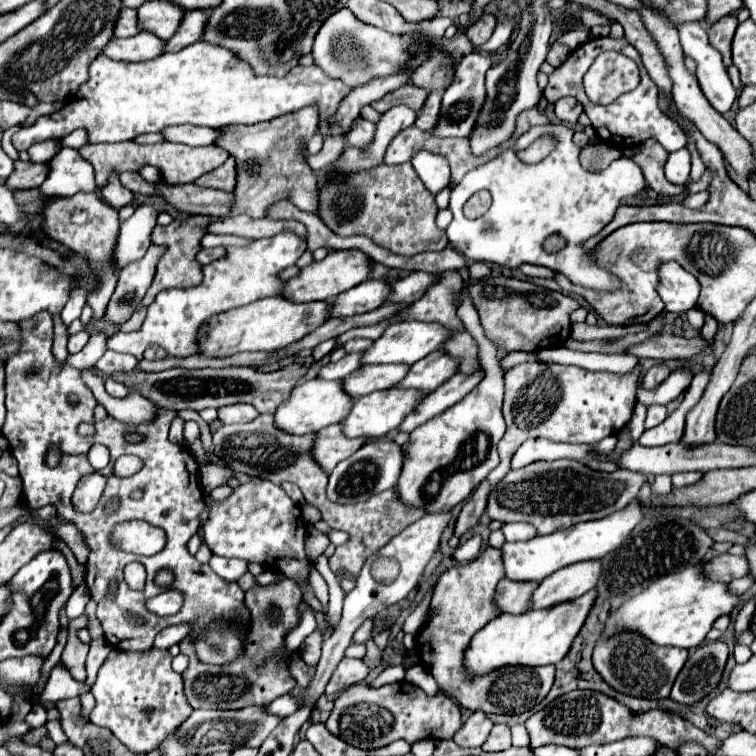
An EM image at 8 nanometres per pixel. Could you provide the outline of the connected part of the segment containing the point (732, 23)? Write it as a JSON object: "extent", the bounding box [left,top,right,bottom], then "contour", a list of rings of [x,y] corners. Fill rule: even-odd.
{"extent":[707,15,739,67],"contour":[[[725,15],[717,23],[713,23],[707,33],[709,33],[709,43],[723,55],[723,63],[729,67],[731,65],[731,41],[733,33],[737,29],[739,21],[735,15]]]}

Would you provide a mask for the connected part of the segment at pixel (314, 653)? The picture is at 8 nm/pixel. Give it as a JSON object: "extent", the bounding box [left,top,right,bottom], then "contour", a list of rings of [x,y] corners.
{"extent":[302,628,322,665],"contour":[[[316,628],[315,631],[305,639],[302,659],[307,665],[316,665],[318,663],[321,656],[322,643],[322,633],[319,628]]]}

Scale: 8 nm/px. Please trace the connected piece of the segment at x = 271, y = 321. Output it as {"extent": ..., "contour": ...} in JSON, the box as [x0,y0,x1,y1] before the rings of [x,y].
{"extent":[201,297,333,357],"contour":[[[267,297],[253,301],[245,307],[231,309],[207,321],[201,327],[201,355],[207,357],[227,357],[241,351],[277,351],[285,345],[301,341],[313,329],[323,325],[331,317],[333,303],[313,301],[313,303],[293,303],[285,297]]]}

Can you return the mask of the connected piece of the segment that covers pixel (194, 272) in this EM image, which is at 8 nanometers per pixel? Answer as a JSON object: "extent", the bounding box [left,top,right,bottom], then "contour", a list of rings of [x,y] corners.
{"extent":[133,217,211,311],"contour":[[[191,217],[187,221],[173,221],[171,225],[165,225],[165,227],[163,225],[157,225],[153,229],[151,243],[165,245],[167,251],[165,251],[165,257],[161,257],[161,261],[159,261],[159,269],[155,273],[153,285],[149,287],[149,293],[143,297],[143,301],[139,305],[133,306],[133,311],[139,311],[143,307],[149,307],[153,303],[155,295],[159,291],[163,291],[163,289],[173,289],[173,287],[187,289],[187,287],[195,287],[195,285],[201,283],[201,265],[195,261],[195,255],[201,249],[199,241],[205,235],[205,227],[207,227],[209,221],[211,221],[211,217]]]}

